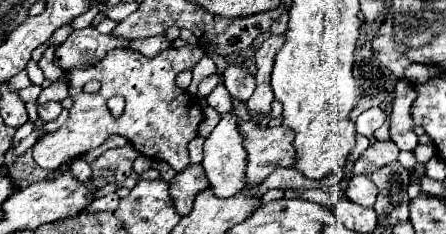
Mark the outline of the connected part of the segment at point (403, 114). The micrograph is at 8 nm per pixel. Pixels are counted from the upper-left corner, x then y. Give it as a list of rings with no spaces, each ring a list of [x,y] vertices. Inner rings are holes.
[[[400,79],[396,85],[396,99],[390,115],[390,139],[406,151],[414,151],[418,145],[418,135],[414,133],[414,121],[410,115],[410,105],[414,101],[414,93],[410,81]]]

